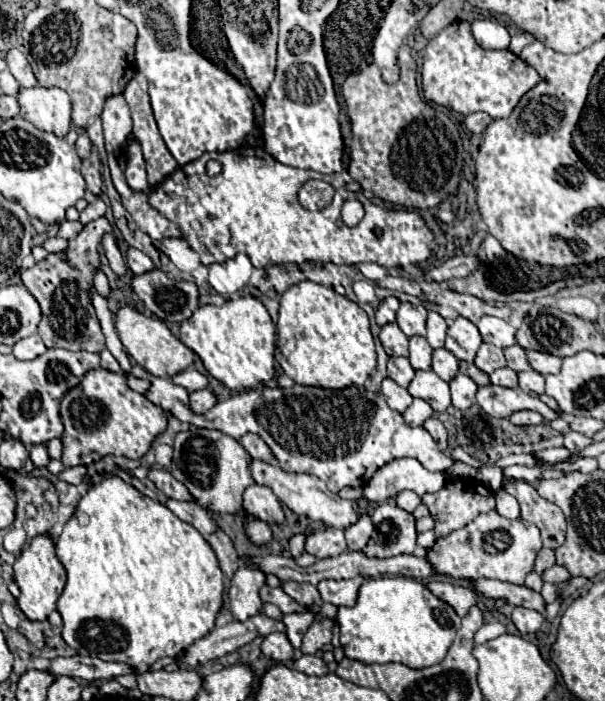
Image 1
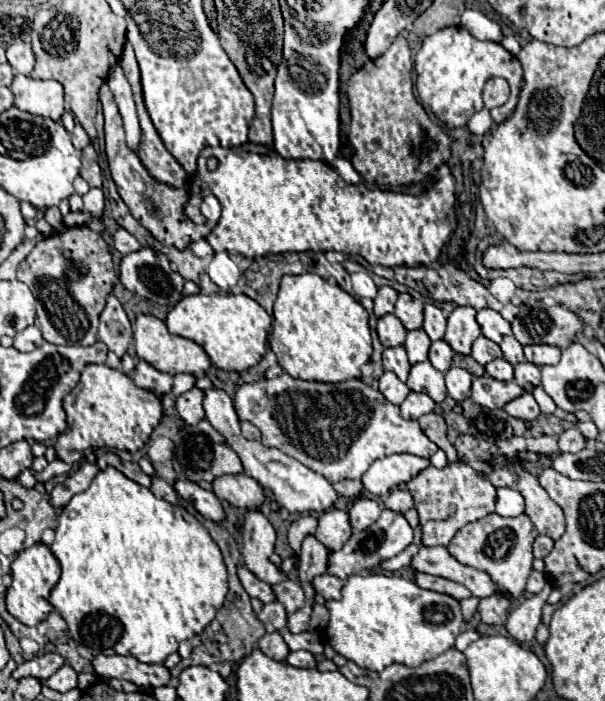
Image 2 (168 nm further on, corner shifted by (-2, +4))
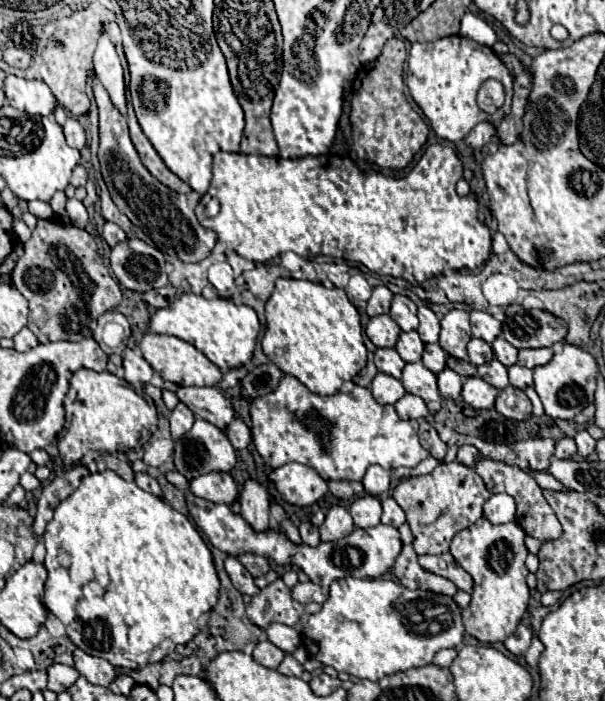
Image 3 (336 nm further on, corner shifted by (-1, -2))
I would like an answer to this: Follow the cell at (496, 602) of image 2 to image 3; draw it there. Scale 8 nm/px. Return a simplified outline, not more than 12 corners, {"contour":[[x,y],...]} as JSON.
{"contour":[[482,517],[452,539],[464,629],[508,639],[528,609],[526,533]]}

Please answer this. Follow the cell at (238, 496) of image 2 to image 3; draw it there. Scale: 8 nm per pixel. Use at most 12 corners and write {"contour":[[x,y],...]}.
{"contour":[[212,471],[188,481],[188,491],[212,503],[234,503],[238,485]]}

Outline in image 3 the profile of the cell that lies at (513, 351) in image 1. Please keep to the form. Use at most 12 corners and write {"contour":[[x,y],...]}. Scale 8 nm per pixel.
{"contour":[[502,337],[494,339],[496,359],[506,367],[516,365],[518,349]]}

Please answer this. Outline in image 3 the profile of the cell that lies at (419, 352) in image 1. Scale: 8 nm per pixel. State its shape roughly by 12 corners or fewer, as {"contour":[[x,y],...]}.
{"contour":[[416,331],[398,335],[396,351],[408,363],[420,361],[424,343]]}

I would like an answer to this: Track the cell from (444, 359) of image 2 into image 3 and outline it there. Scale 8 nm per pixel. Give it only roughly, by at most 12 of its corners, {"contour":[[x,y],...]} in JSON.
{"contour":[[438,343],[424,345],[422,363],[440,373],[446,367],[446,355]]}

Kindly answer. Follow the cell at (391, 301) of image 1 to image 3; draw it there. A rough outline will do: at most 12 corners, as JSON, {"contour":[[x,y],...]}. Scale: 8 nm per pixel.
{"contour":[[374,287],[366,313],[370,317],[388,313],[392,291]]}

